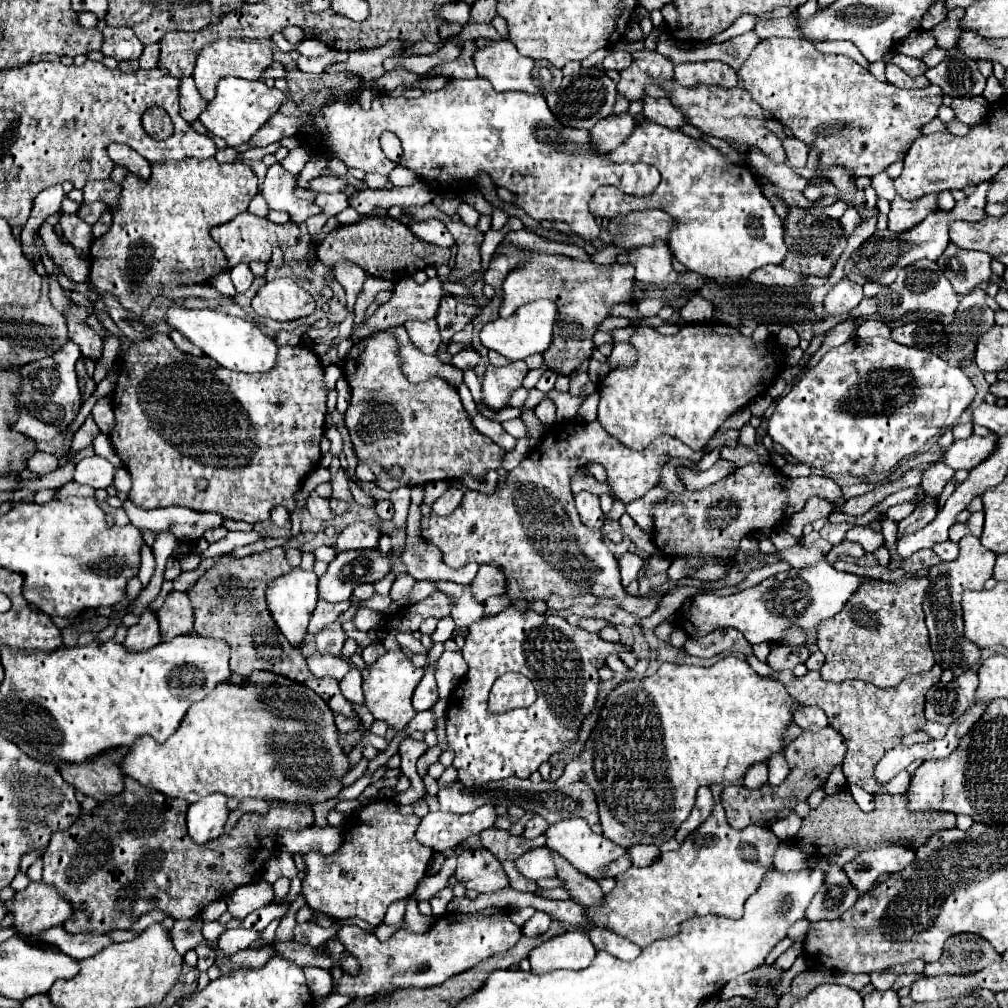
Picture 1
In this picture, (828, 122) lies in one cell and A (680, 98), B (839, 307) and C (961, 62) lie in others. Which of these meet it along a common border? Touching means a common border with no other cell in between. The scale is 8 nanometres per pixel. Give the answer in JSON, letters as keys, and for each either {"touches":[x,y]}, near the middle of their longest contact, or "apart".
{"A":{"touches":[753,98]},"B":"apart","C":{"touches":[939,87]}}

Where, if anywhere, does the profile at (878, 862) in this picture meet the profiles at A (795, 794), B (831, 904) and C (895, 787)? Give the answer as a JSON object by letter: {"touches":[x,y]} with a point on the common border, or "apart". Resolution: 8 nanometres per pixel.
{"A":"apart","B":{"touches":[851,881]},"C":"apart"}

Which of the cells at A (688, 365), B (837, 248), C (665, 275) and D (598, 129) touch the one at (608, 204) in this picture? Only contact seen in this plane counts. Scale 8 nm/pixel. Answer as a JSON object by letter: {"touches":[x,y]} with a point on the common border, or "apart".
{"A":"apart","B":{"touches":[785,243]},"C":{"touches":[669,249]},"D":{"touches":[622,141]}}

